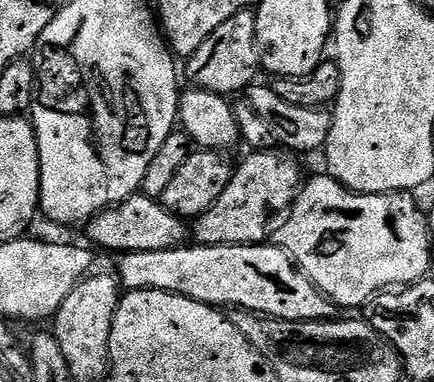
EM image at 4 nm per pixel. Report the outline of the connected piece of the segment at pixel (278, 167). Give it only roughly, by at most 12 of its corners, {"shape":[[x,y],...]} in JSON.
{"shape":[[255,151],[192,223],[203,247],[248,247],[289,215],[304,174]]}

